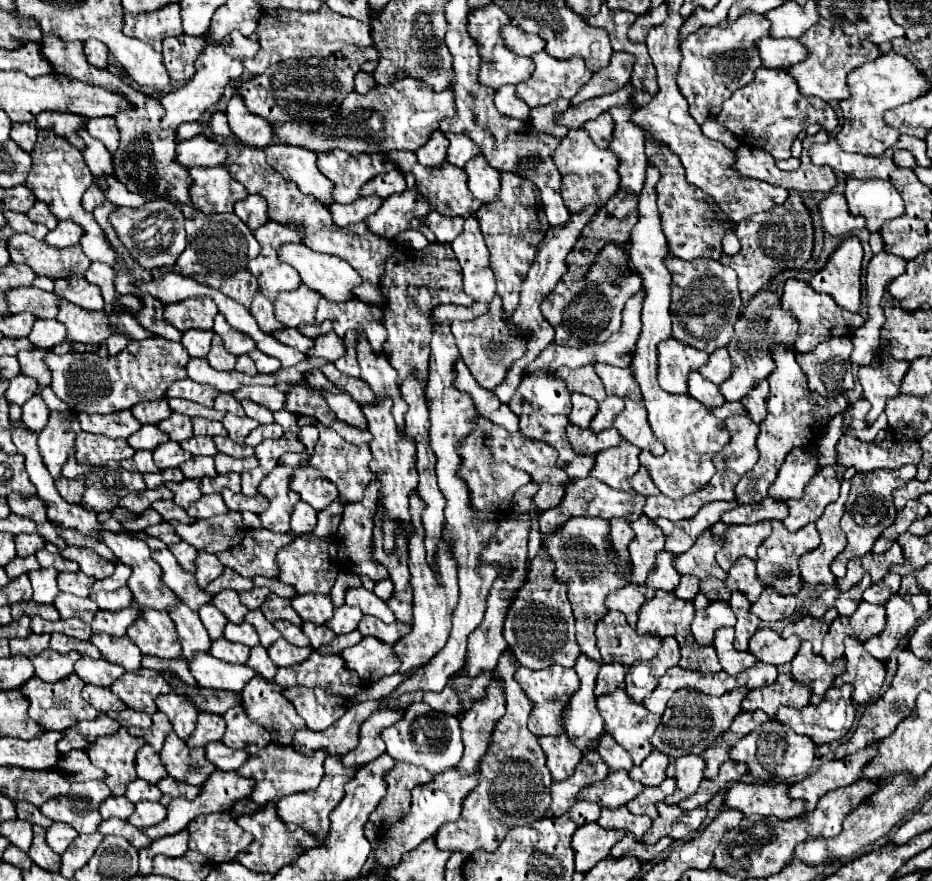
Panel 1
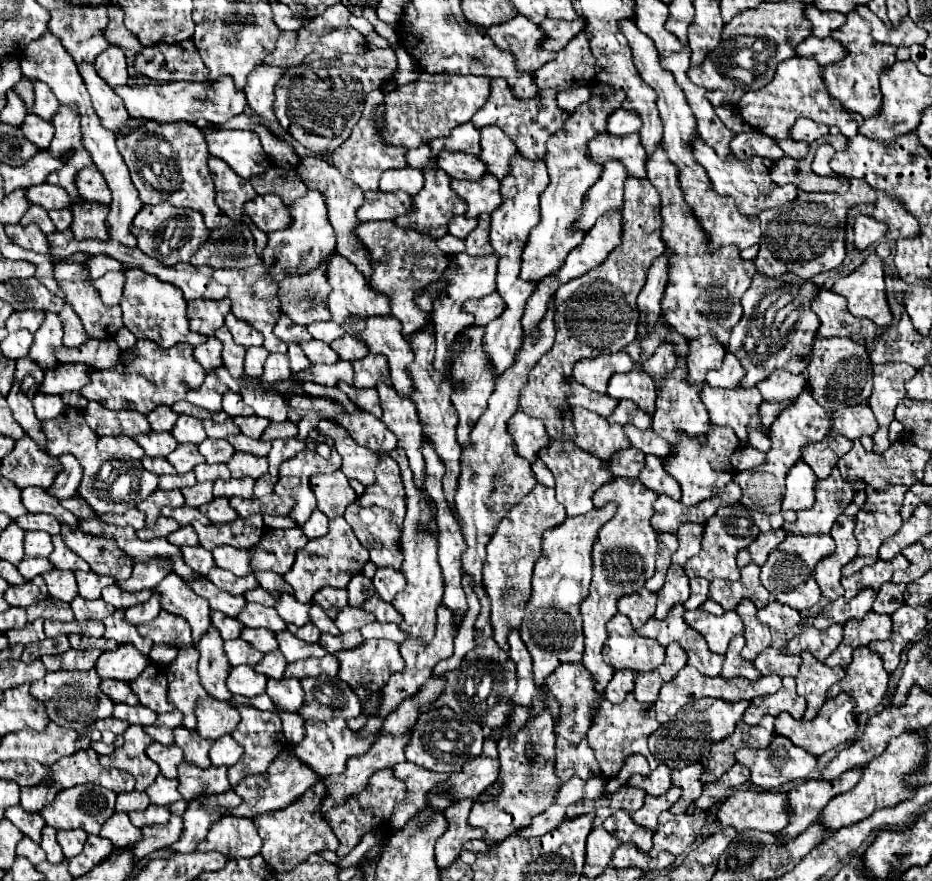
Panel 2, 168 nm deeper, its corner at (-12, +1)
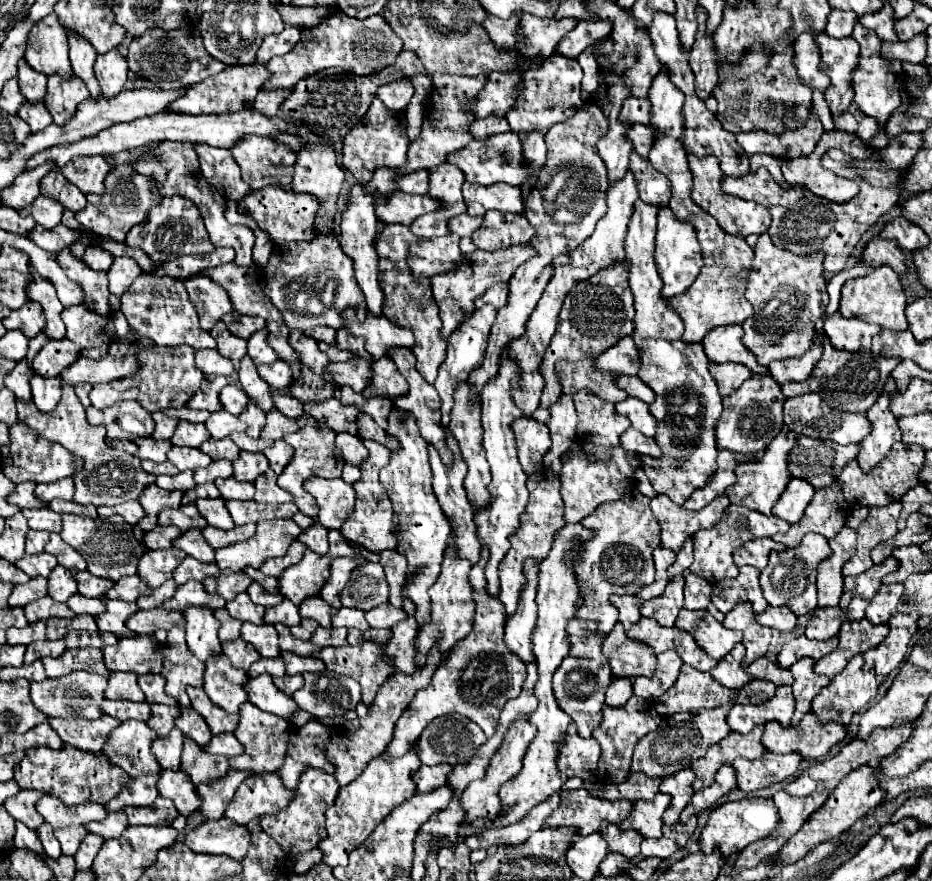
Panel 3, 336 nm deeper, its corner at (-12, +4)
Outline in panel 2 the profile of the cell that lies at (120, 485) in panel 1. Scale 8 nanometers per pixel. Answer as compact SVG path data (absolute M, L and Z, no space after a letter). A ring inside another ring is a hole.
M63 409L57 419L43 421L43 431L47 435L47 453L73 453L77 461L83 467L83 479L77 489L77 493L95 509L97 515L105 513L125 513L127 509L137 507L141 501L145 501L159 483L159 477L151 471L145 471L137 459L115 459L108 457L104 452L97 451L97 439L95 433L87 423L81 411L77 409Z

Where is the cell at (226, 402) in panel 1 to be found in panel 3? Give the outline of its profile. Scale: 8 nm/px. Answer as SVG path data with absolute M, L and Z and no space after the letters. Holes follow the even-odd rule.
M229 384L221 390L221 404L233 416L239 416L247 408L247 402L249 402L249 396L239 386Z

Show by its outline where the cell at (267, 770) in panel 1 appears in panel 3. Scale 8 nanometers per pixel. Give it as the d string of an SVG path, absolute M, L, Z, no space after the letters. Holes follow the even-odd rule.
M275 772L265 776L255 774L237 788L237 794L227 806L225 816L235 824L245 826L249 820L263 814L277 814L293 800L293 796L295 792L287 790Z

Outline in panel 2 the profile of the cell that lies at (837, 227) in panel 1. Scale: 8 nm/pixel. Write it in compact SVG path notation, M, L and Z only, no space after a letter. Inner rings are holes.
M857 215L853 223L853 235L855 235L855 247L857 249L867 249L869 245L877 243L885 235L887 227L885 223L869 217L869 215Z

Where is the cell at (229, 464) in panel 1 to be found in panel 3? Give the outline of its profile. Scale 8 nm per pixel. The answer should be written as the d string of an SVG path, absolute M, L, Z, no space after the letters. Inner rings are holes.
M241 452L237 460L233 460L233 470L235 470L235 478L237 480L245 480L245 482L255 482L255 478L259 474L263 474L269 468L267 458L259 452Z

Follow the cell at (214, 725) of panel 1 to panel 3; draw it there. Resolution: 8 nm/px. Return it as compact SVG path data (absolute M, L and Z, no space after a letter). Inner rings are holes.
M189 688L189 698L191 698L191 706L205 718L205 722L209 724L213 734L223 734L223 732L235 732L239 716L237 714L229 714L223 708L217 708L217 704L213 704L209 700L209 696L205 696L203 688Z

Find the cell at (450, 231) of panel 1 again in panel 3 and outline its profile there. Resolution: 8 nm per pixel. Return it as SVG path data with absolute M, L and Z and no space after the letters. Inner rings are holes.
M461 214L461 216L455 216L453 220L449 220L449 232L455 232L459 236L471 236L479 226L481 226L483 218L481 216L467 216L467 214Z

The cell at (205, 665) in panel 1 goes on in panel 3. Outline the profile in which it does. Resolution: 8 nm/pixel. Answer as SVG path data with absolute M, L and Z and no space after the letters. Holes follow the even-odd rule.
M261 674L257 678L251 678L245 686L247 694L249 694L249 702L255 704L257 708L269 712L269 714L277 714L281 718L285 718L287 722L291 720L291 716L299 710L297 704L293 704L291 696L285 696L271 680L269 674Z

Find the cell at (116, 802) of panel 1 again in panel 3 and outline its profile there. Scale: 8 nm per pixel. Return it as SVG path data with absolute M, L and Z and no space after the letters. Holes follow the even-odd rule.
M145 774L145 776L131 778L129 784L125 784L125 788L121 790L121 794L117 794L113 800L109 800L105 804L107 812L123 810L127 806L149 806L149 804L153 804L155 798L159 796L157 780L159 780L159 774Z

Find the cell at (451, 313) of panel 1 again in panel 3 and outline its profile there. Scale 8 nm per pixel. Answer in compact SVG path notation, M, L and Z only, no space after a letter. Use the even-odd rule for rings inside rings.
M495 284L474 301L475 308L479 309L487 304L495 308L503 308L507 304L507 294L509 294L509 288L505 284Z

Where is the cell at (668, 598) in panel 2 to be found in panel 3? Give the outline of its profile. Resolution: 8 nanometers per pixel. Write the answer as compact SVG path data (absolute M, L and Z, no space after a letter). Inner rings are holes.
M677 576L673 582L669 582L659 598L641 604L641 616L657 620L661 626L673 626L679 610L683 608L683 584L683 576Z

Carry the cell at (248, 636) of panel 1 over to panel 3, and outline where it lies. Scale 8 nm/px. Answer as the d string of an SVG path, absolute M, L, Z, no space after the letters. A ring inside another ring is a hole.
M245 622L241 628L241 638L245 642L249 642L263 658L275 658L281 654L279 646L277 646L277 632L269 624L257 626L257 624Z

